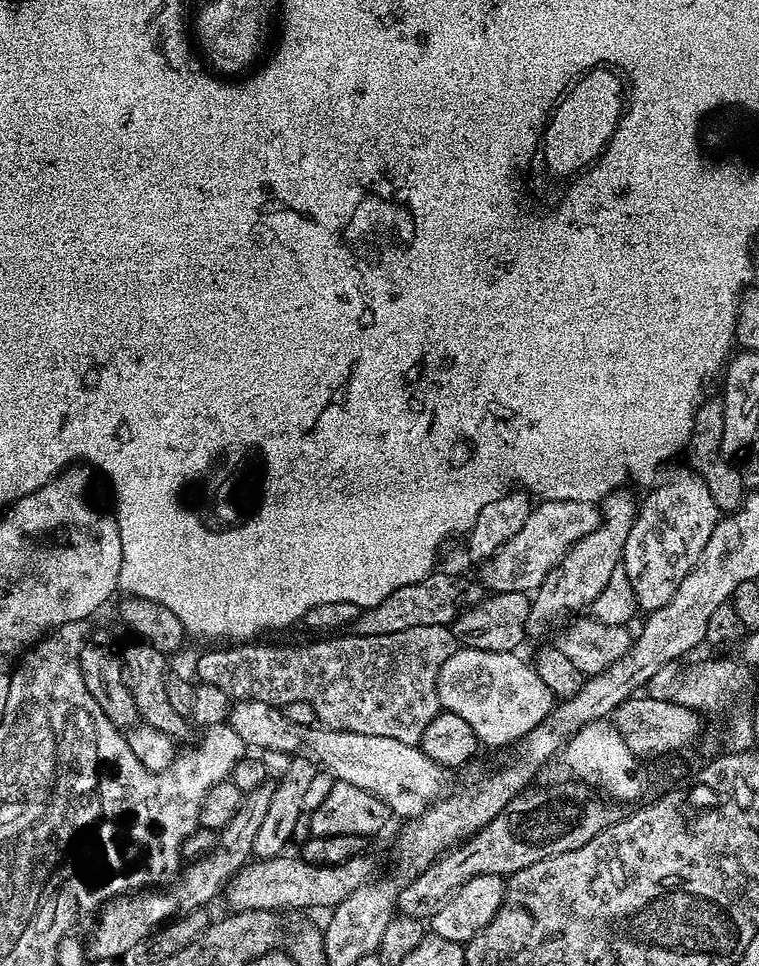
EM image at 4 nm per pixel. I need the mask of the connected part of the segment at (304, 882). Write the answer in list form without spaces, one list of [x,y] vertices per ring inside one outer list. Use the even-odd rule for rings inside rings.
[[[368,854],[355,856],[338,866],[314,866],[310,862],[300,859],[299,855],[288,855],[272,856],[269,860],[256,858],[245,864],[222,892],[223,899],[228,899],[229,909],[232,912],[245,912],[246,910],[266,910],[271,912],[281,910],[280,908],[300,908],[296,910],[325,908],[325,910],[331,910],[337,908],[342,901],[350,898],[363,884],[369,883],[377,875],[376,864],[368,857]]]

